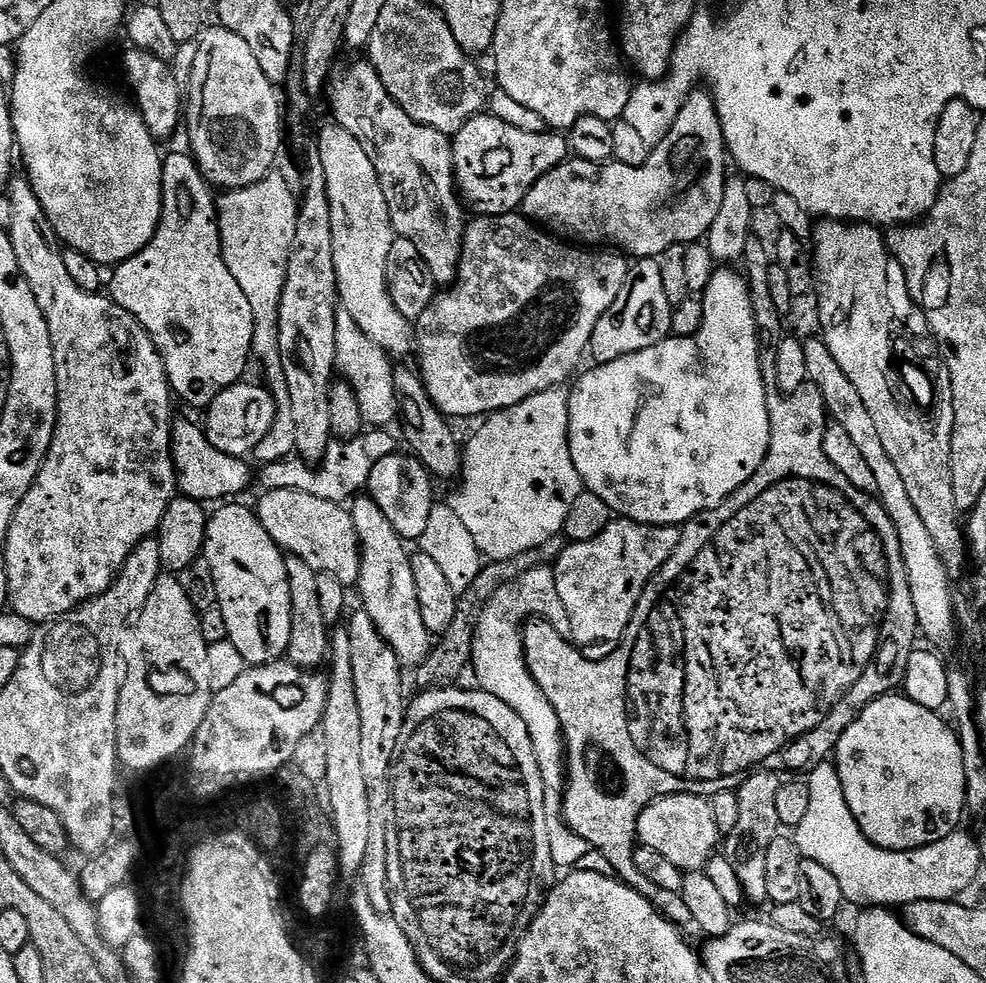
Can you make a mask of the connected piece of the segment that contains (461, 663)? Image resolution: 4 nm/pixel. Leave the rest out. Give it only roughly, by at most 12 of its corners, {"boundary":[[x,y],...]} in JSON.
{"boundary":[[554,535],[514,559],[483,565],[459,593],[450,630],[415,669],[417,689],[453,687],[472,662],[488,598],[530,569],[555,563]]}

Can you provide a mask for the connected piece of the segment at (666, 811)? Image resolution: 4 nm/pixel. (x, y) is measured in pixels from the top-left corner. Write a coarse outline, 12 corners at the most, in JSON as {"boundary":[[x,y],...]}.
{"boundary":[[661,796],[636,820],[643,847],[687,874],[722,835],[705,797]]}

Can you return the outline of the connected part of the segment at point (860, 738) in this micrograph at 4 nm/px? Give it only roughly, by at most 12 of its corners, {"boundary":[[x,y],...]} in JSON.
{"boundary":[[879,696],[836,743],[862,834],[908,852],[966,816],[957,729]]}

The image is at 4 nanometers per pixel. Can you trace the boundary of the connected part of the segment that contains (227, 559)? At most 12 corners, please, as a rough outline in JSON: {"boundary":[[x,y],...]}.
{"boundary":[[259,515],[208,517],[227,640],[248,666],[290,646],[286,556]]}

